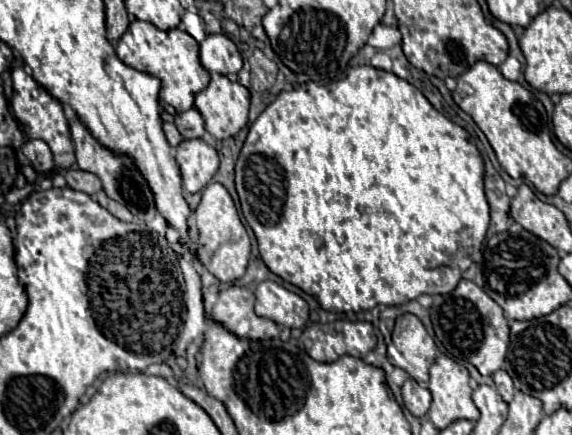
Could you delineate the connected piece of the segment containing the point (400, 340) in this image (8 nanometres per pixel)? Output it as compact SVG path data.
M402 314L396 318L391 335L387 355L394 365L408 372L420 386L428 386L428 370L436 358L436 344L422 322L414 314Z

